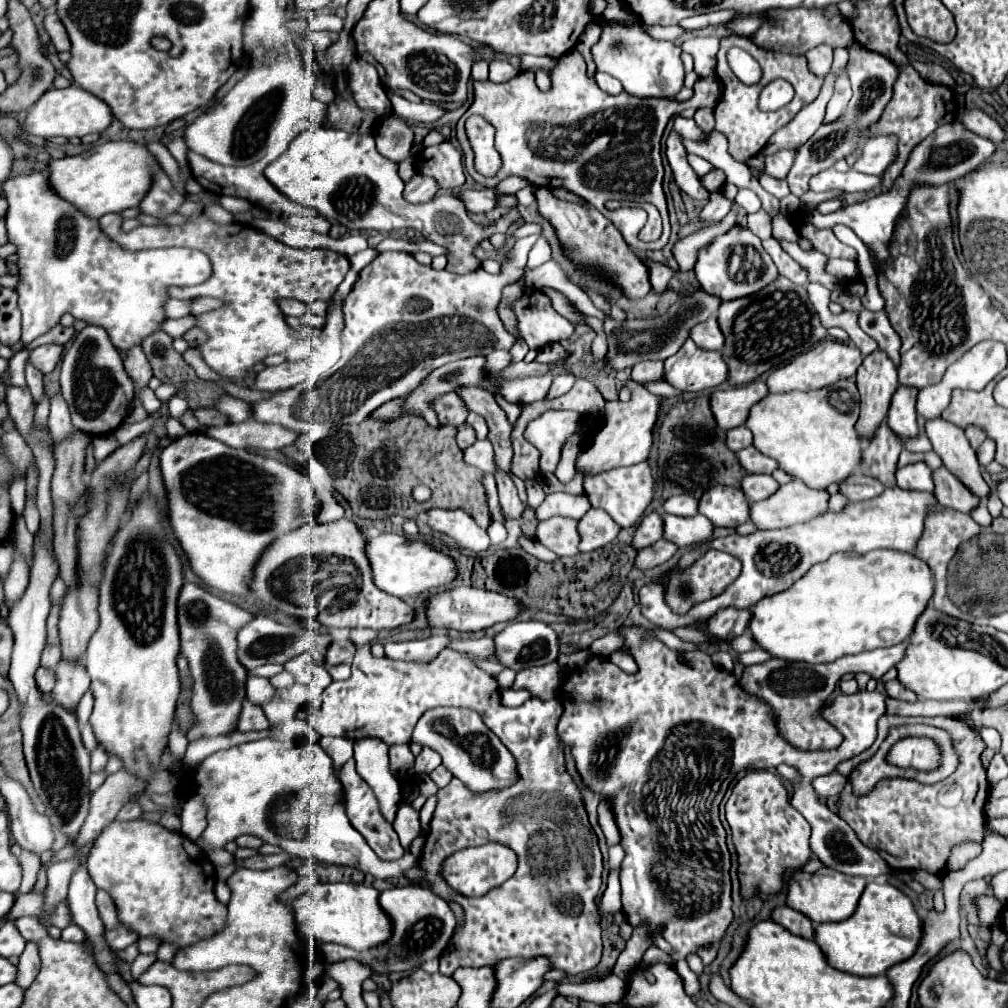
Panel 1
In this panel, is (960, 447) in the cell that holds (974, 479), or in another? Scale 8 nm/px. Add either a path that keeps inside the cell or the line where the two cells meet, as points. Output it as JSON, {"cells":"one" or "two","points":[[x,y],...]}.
{"cells":"one","points":[[963,463]]}

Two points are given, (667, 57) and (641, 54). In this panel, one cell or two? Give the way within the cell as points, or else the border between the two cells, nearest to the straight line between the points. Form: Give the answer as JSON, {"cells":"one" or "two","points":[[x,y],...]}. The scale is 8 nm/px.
{"cells":"one","points":[[659,55]]}

